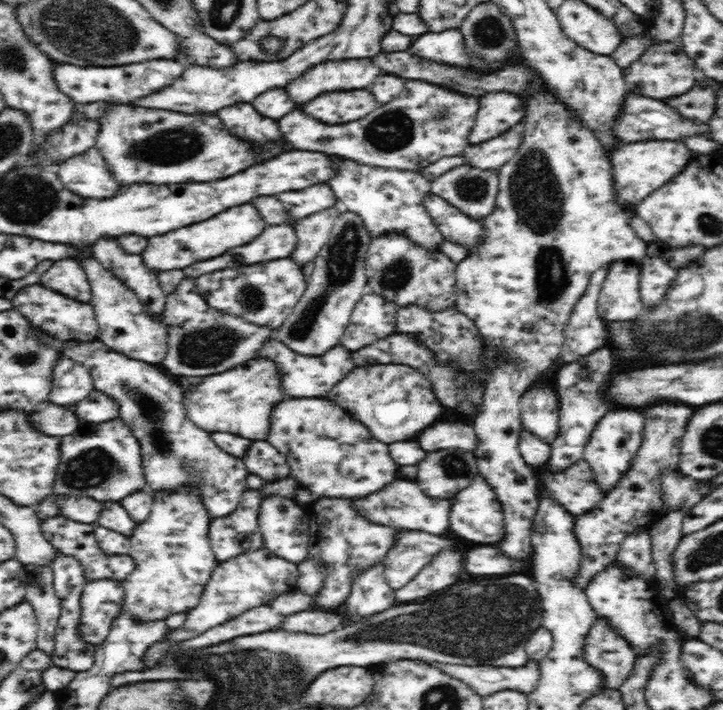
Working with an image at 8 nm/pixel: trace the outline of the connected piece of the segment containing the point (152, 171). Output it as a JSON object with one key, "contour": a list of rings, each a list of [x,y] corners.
{"contour":[[[110,105],[100,118],[95,148],[102,154],[119,186],[132,184],[181,185],[184,182],[211,182],[229,178],[259,161],[253,146],[232,135],[215,114],[181,114],[173,110],[146,109],[138,105]]]}

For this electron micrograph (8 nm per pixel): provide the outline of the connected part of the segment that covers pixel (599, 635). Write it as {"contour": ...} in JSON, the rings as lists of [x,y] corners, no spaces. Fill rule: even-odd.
{"contour":[[[598,618],[584,642],[586,662],[604,677],[604,689],[619,689],[634,669],[637,654],[605,620]]]}

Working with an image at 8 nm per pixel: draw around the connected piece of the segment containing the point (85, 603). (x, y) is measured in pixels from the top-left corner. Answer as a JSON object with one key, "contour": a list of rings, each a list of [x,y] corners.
{"contour":[[[100,579],[88,581],[81,597],[82,615],[80,616],[81,638],[98,645],[110,635],[113,623],[121,616],[124,607],[124,587],[122,581],[116,579]]]}

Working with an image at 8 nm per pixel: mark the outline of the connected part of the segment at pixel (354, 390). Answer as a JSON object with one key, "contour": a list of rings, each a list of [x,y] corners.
{"contour":[[[385,364],[374,366],[360,366],[350,370],[348,374],[326,396],[324,399],[334,401],[336,405],[346,409],[348,413],[354,415],[354,419],[360,421],[362,425],[370,429],[372,437],[378,439],[380,442],[402,442],[408,440],[412,436],[416,436],[420,430],[428,428],[433,425],[438,418],[444,420],[442,412],[448,412],[442,403],[438,401],[438,397],[433,392],[432,383],[430,379],[418,369],[404,364]]]}

